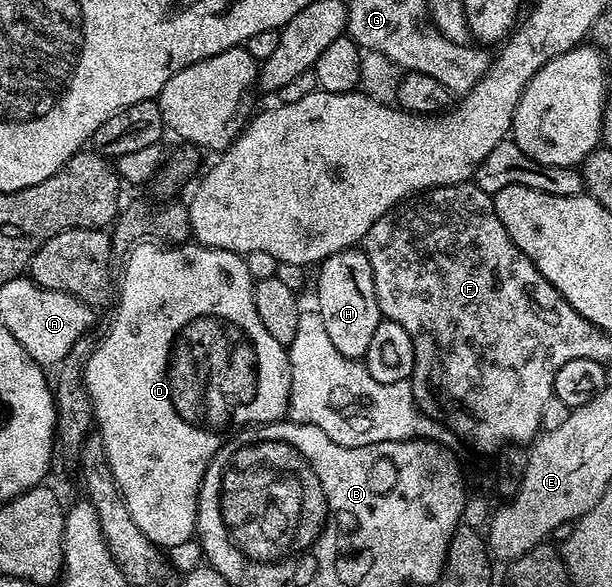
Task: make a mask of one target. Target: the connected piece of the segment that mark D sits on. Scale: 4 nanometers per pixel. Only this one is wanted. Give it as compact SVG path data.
M139 243L130 250L126 258L127 266L123 269L123 286L119 289L119 306L115 309L115 318L112 319L103 341L101 337L96 344L85 367L85 383L95 408L94 424L98 433L103 436L107 462L123 501L127 504L129 515L154 545L169 551L196 536L199 485L213 455L218 453L229 434L244 427L267 425L271 421L282 421L287 417L287 404L291 394L291 359L285 346L277 343L277 339L273 339L273 335L265 331L265 323L261 323L261 315L257 315L257 307L253 303L255 286L247 269L247 262L240 254L224 249L208 249L198 243L179 243L171 247L175 249L163 248L167 247L160 247L155 243Z

